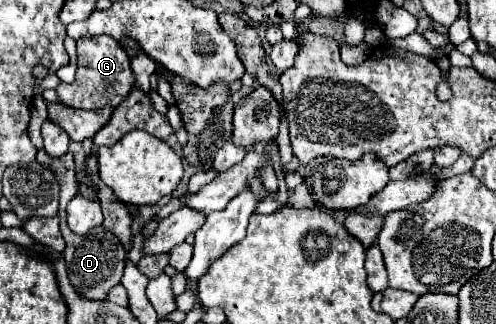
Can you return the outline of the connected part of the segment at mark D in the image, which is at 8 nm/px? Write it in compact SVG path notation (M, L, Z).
M65 217L61 223L61 233L63 233L63 239L67 243L63 259L67 263L69 279L75 285L77 293L87 297L87 299L107 299L109 289L121 281L123 267L125 267L125 247L121 245L121 241L103 225L93 227L87 235L75 235L67 227Z

